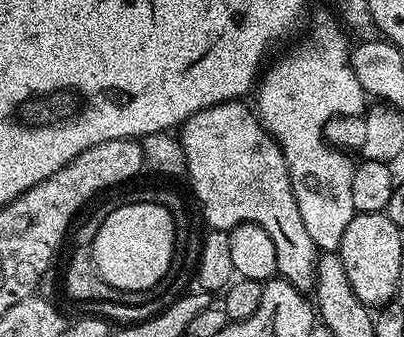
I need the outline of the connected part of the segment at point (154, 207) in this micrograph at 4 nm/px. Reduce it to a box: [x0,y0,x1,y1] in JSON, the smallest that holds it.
[90,202,175,290]

